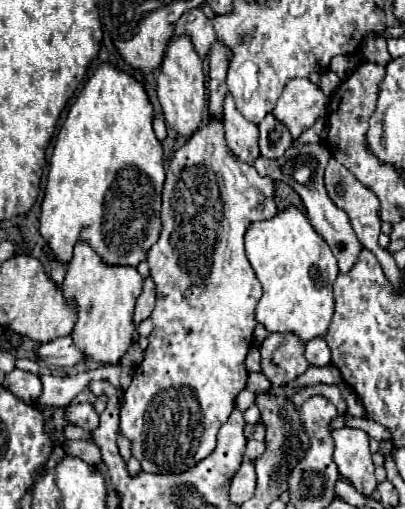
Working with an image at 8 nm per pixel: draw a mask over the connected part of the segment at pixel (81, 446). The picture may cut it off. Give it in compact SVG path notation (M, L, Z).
M68 440L68 442L64 442L64 450L66 450L66 454L78 456L88 464L100 464L98 446L92 446L86 440Z

